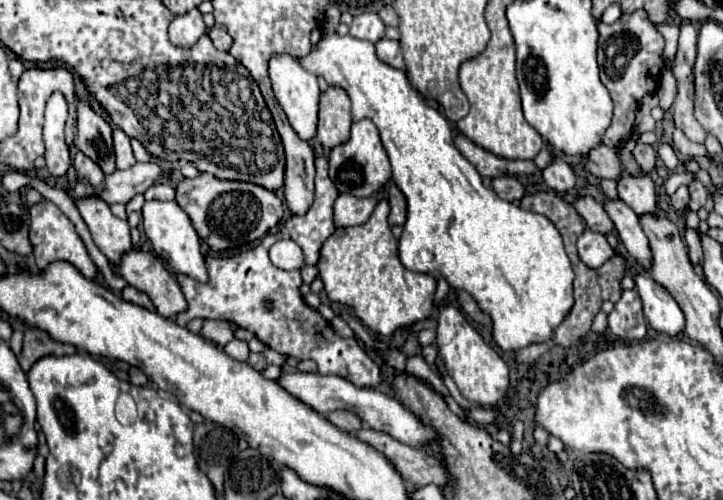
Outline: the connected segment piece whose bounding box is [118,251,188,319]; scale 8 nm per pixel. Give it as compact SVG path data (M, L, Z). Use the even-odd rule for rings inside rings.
M130 251L122 257L118 271L128 281L128 285L144 291L158 315L166 319L174 319L178 313L186 311L184 293L176 281L176 277L162 265L162 261L144 251Z

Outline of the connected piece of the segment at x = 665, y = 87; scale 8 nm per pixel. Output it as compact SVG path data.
M666 67L660 75L660 81L658 81L658 99L660 99L660 107L664 111L670 109L670 105L676 99L676 93L678 93L678 81L676 81L672 69Z

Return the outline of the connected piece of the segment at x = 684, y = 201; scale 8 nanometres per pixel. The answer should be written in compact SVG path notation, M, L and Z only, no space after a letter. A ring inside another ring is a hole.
M685 185L680 186L677 191L670 197L670 205L678 211L682 211L688 206L690 195L688 187Z

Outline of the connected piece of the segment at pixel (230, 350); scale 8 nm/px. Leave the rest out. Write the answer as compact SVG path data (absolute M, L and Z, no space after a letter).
M232 339L226 347L224 347L224 351L230 355L230 357L234 357L234 359L238 359L238 361L246 361L248 359L248 345L244 343L244 341L238 341L238 339Z

